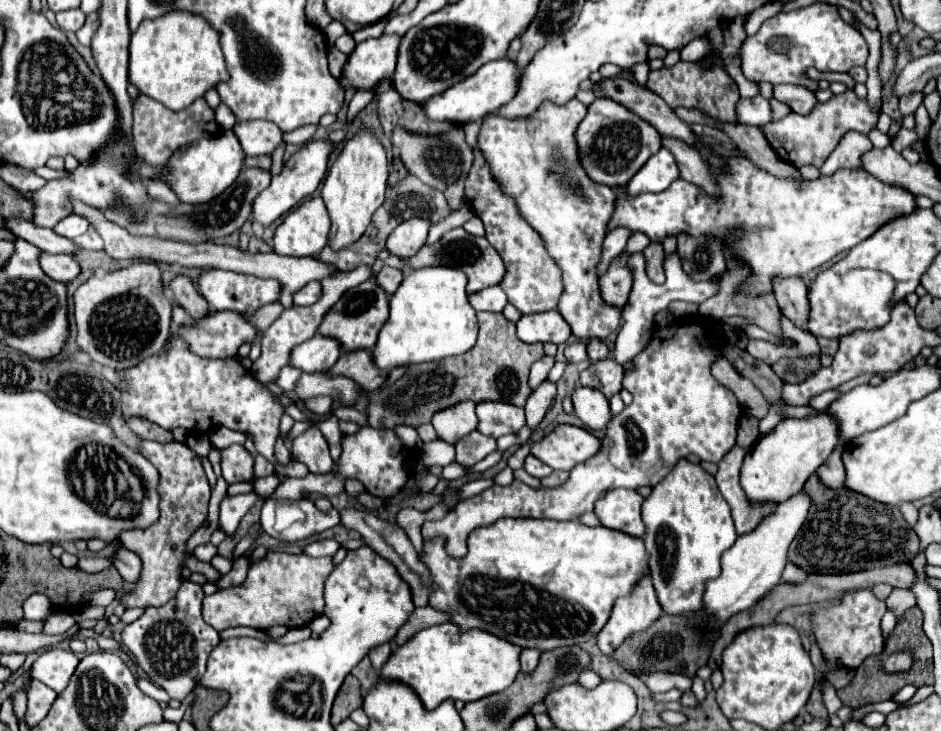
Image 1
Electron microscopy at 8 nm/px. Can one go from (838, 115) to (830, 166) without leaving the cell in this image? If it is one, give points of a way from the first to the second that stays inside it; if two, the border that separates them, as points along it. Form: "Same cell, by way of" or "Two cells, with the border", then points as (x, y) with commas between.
Two cells, with the border (820, 167), (848, 131), (862, 132), (862, 135), (867, 135)

